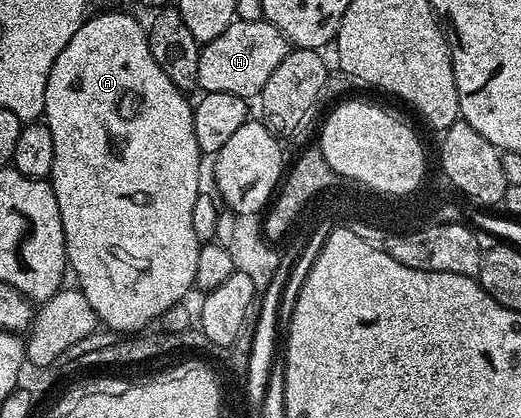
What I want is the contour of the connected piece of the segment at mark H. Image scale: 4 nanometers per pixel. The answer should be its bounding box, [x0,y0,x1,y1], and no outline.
[198,18,292,101]

